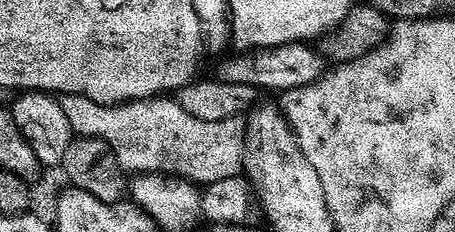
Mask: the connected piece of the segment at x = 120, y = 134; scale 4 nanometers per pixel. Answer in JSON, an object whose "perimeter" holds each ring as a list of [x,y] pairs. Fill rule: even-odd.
{"perimeter":[[[62,94],[58,97],[61,110],[65,110],[65,118],[69,118],[69,126],[76,137],[92,136],[98,140],[105,141],[113,150],[117,162],[122,165],[124,173],[127,174],[162,174],[164,176],[177,176],[180,180],[188,180],[196,186],[206,186],[213,182],[221,182],[221,178],[233,178],[243,172],[243,137],[245,135],[245,124],[238,116],[225,118],[217,122],[205,122],[205,118],[193,118],[175,98],[152,98],[149,100],[133,100],[130,102],[119,102],[114,106],[98,104],[91,98],[85,98],[81,94]]]}

